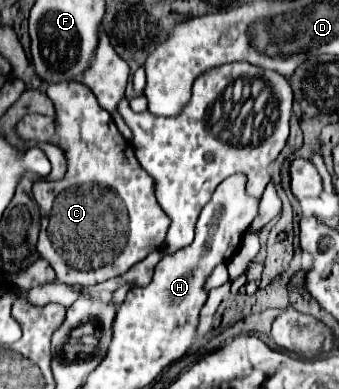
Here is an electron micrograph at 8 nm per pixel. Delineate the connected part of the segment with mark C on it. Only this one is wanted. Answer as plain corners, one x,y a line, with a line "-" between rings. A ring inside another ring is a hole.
70,80
70,82
50,84
46,88
46,94
50,96
50,100
54,100
56,116
48,118
38,114
26,114
16,124
16,134
22,140
50,142
62,148
68,160
68,170
62,180
34,182
32,192
42,212
42,228
40,228
36,250
42,258
50,262
58,280
62,280
64,284
94,286
126,274
136,262
144,260
150,252
160,250
166,238
166,230
170,226
170,218
160,208
154,196
154,190
156,190
154,178
146,174
146,170
142,170
142,166
134,156
132,144
122,138
110,114
98,104
94,92
88,86
80,82
74,84
74,80

